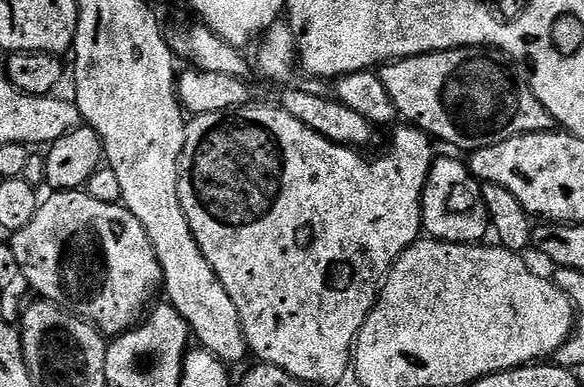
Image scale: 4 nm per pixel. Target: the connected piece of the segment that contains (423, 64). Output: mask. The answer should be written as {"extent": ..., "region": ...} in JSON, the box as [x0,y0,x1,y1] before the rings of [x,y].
{"extent":[379,47,555,153],"region":[[[456,47],[450,51],[432,51],[429,55],[412,55],[410,59],[390,61],[379,74],[398,116],[406,124],[426,131],[434,140],[442,139],[464,153],[472,153],[487,145],[495,145],[516,135],[530,135],[536,131],[552,131],[555,124],[551,113],[535,97],[524,78],[517,76],[518,68],[496,50],[484,47]]]}

